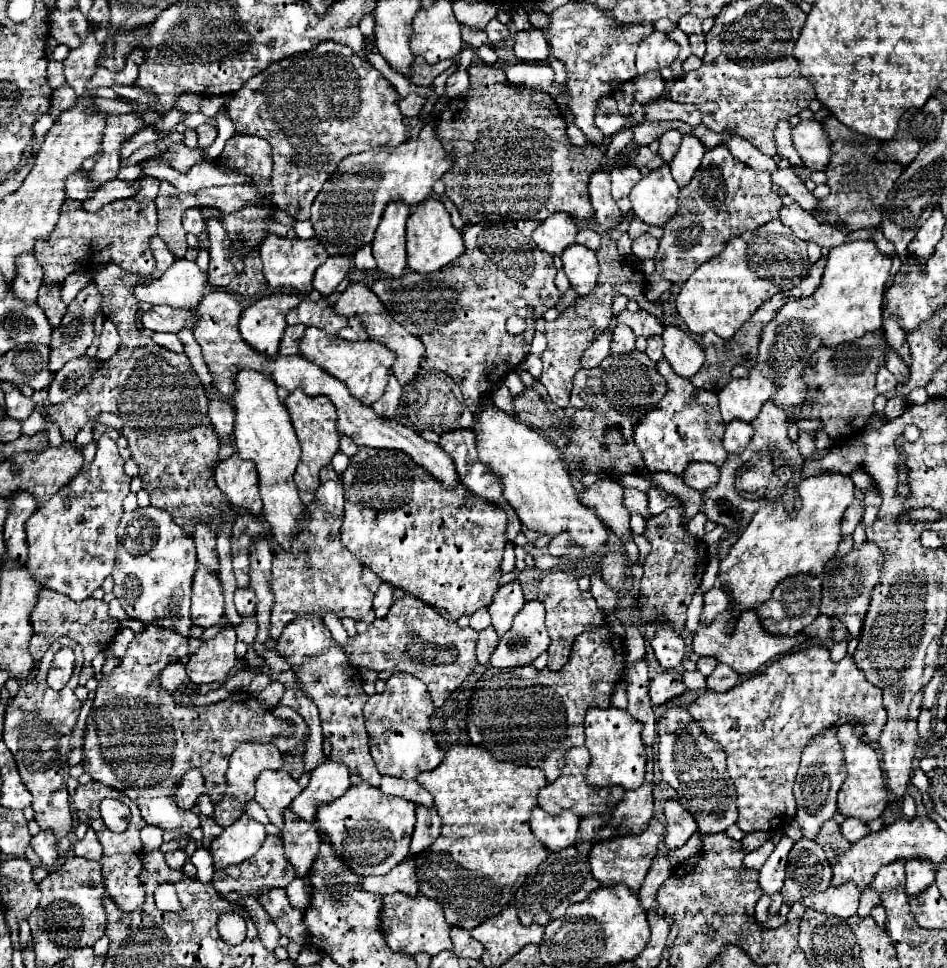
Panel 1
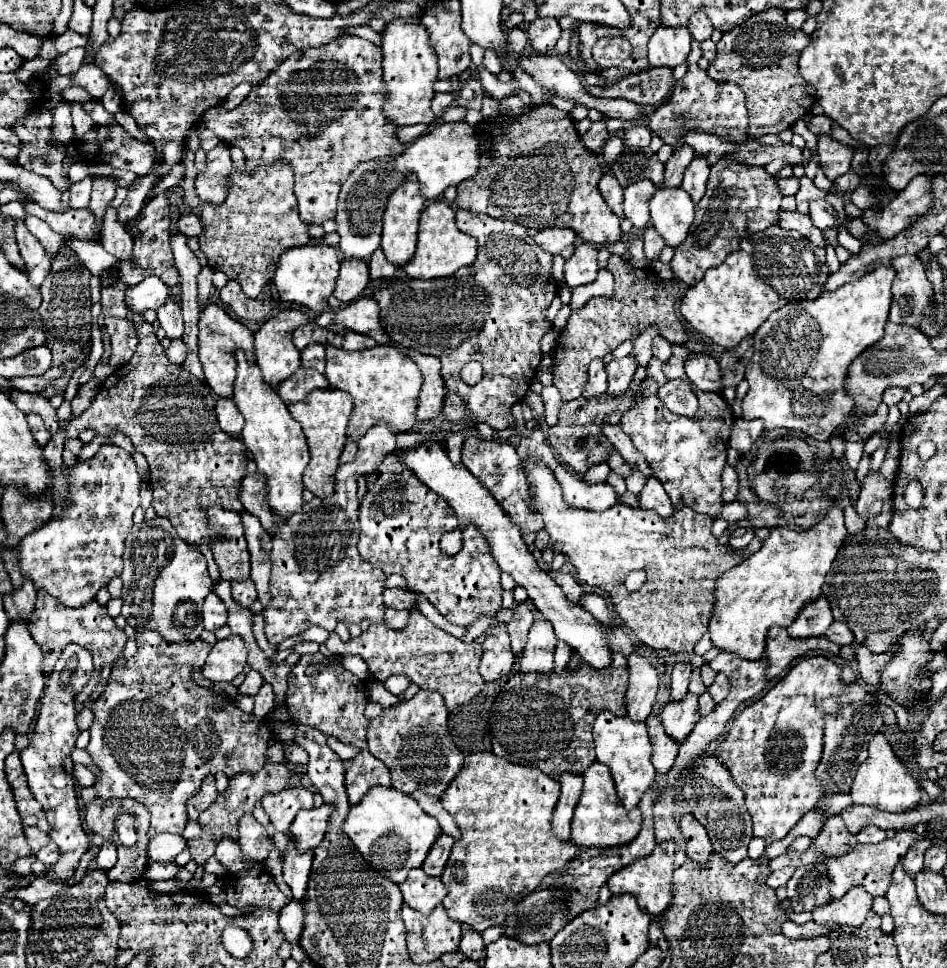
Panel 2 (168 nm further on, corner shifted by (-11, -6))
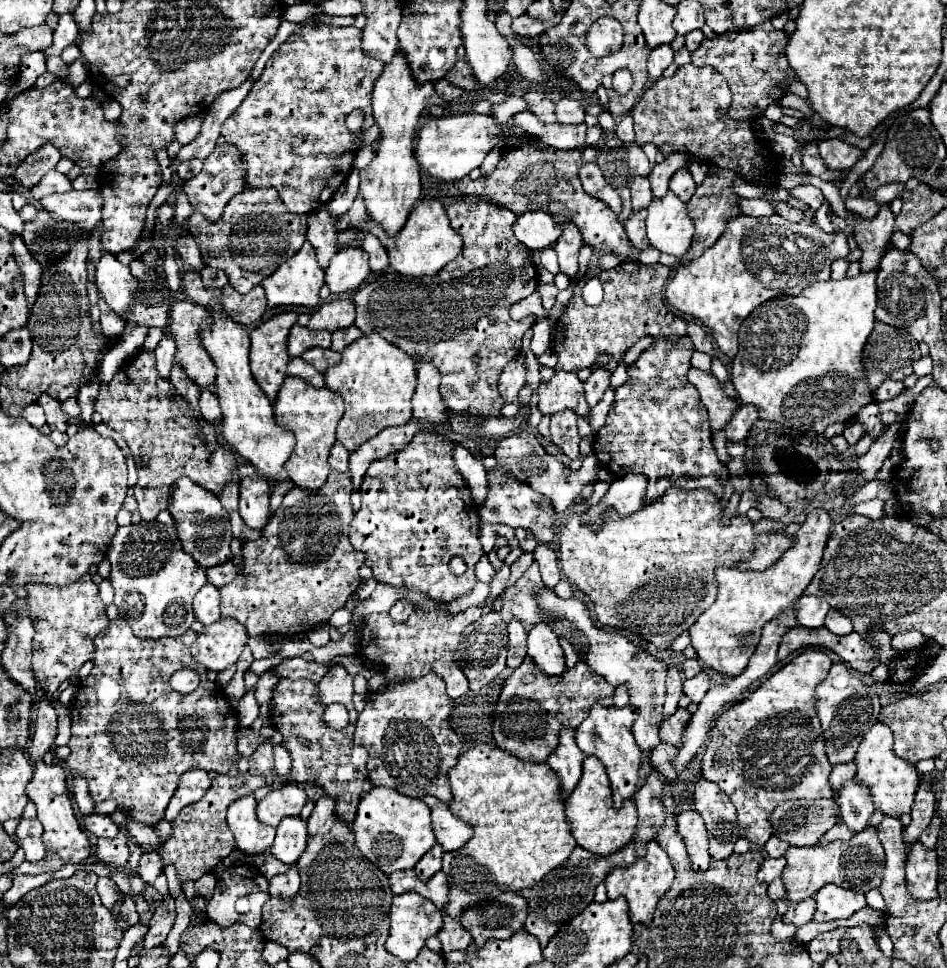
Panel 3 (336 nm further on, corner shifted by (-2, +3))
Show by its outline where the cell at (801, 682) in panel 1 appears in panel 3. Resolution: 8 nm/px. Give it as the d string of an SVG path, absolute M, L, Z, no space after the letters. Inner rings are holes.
M804 650L802 654L798 654L792 662L788 662L786 666L782 666L776 674L772 674L768 680L764 680L746 700L734 704L732 708L728 708L726 712L722 712L716 720L714 720L714 726L710 730L710 738L708 738L708 744L706 744L706 750L704 750L704 756L702 756L702 776L708 780L708 782L714 782L720 786L722 792L728 794L728 798L734 802L736 806L736 814L738 814L738 830L740 830L740 836L750 840L752 844L756 846L764 846L768 842L768 838L772 836L772 826L768 824L768 814L780 804L780 802L786 802L786 800L798 800L798 798L806 798L806 800L816 800L816 798L834 798L834 790L828 782L828 776L832 772L832 766L826 758L826 752L824 752L824 742L822 742L822 728L820 728L820 720L818 720L818 714L814 710L814 688L826 678L828 670L832 666L832 660L824 654L824 652L818 652L818 650Z

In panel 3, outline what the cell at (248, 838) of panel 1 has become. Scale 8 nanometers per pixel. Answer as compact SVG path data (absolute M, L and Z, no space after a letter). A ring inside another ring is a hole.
M254 796L240 798L228 806L228 826L236 838L238 850L244 854L266 852L276 836L274 826L258 822Z

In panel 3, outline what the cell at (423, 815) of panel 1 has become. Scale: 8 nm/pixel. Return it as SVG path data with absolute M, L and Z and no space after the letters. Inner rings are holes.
M436 844L432 850L428 850L422 858L420 858L420 862L416 864L416 876L420 878L420 880L430 880L440 868L442 868L442 854L444 854L444 850L442 850L442 846L440 844Z

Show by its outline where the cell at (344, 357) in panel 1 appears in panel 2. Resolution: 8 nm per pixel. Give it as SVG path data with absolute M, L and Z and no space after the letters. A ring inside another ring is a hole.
M377 345L363 351L345 351L327 347L327 371L325 377L333 389L347 391L353 397L353 413L349 419L347 435L357 441L379 419L389 421L395 431L409 431L415 425L415 407L419 387L423 383L419 367L399 347Z

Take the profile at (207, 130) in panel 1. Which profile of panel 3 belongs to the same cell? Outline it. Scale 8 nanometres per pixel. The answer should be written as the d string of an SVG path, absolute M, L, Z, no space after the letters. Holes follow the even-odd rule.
M190 116L190 118L184 118L182 122L178 122L178 126L174 128L174 138L186 146L190 144L198 134L200 134L200 126L202 126L202 118L200 116Z

